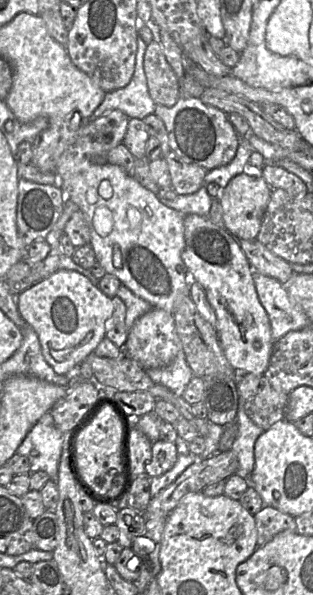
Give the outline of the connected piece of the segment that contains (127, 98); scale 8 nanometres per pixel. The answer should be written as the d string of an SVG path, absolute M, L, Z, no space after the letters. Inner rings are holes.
M138 37L134 74L123 88L106 93L102 103L86 121L93 121L112 110L120 110L129 118L143 120L154 114L156 104L151 98L144 72L144 54L147 43Z

